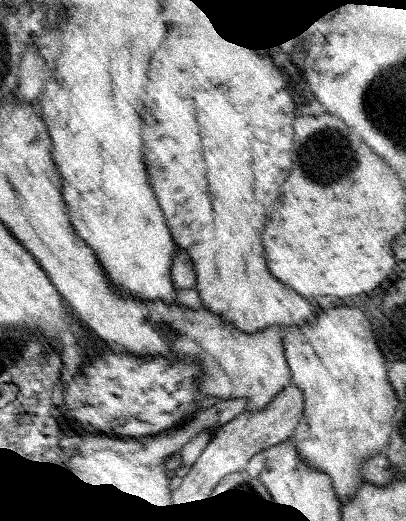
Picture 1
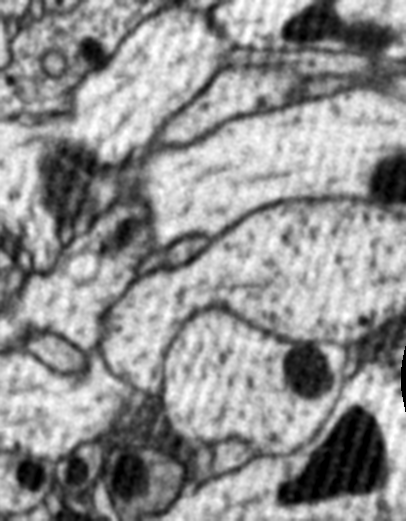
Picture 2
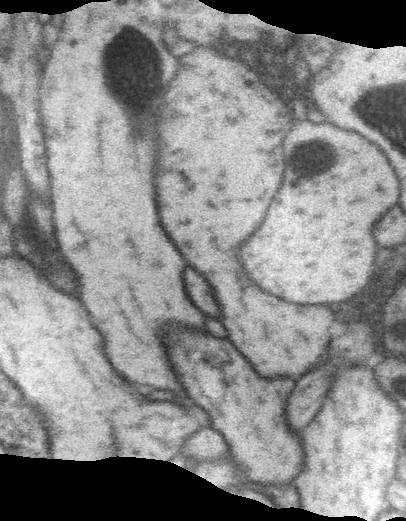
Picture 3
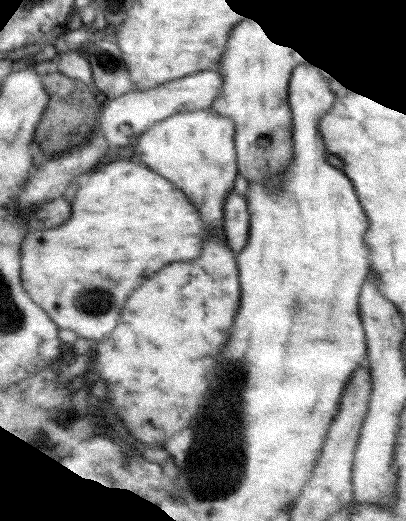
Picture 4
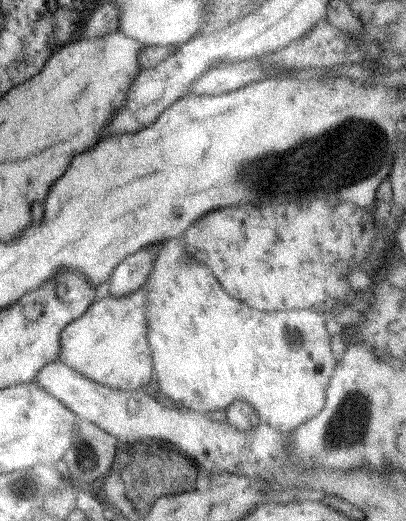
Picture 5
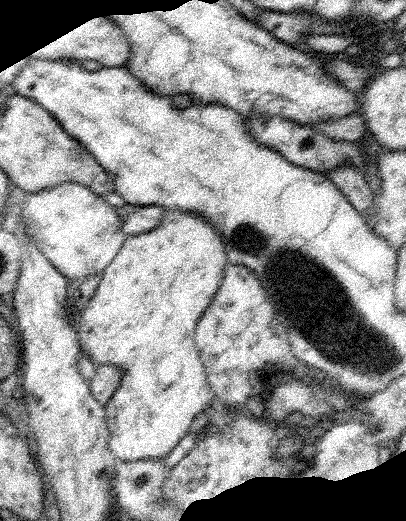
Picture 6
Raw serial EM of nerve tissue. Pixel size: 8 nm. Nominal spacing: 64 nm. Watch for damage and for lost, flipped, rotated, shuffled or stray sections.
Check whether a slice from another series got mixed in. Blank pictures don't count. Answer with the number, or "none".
none

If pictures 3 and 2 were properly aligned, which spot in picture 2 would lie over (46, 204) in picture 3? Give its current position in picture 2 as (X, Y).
(265, 101)

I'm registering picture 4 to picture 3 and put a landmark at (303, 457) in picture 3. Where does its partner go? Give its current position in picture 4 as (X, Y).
(234, 41)

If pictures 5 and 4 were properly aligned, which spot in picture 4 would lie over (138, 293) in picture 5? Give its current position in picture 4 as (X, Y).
(216, 199)

